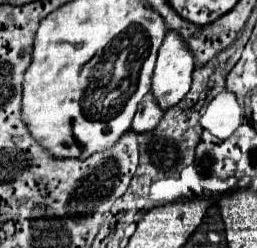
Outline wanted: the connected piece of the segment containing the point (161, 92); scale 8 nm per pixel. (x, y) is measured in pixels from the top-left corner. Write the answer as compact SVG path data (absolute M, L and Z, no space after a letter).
M169 30L159 48L151 86L151 92L163 110L177 104L189 92L193 68L193 52L189 50L179 32Z

